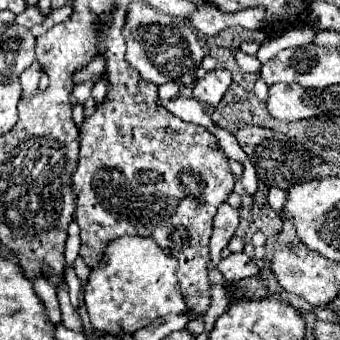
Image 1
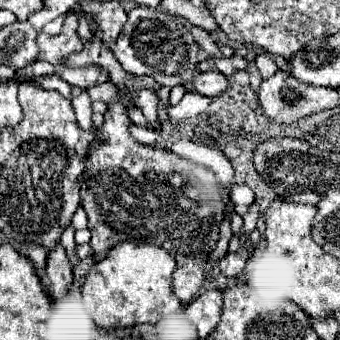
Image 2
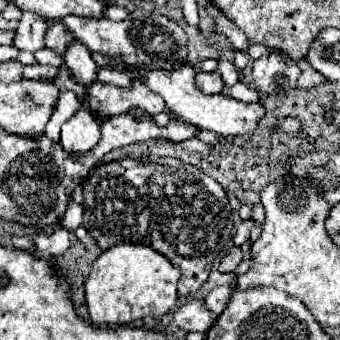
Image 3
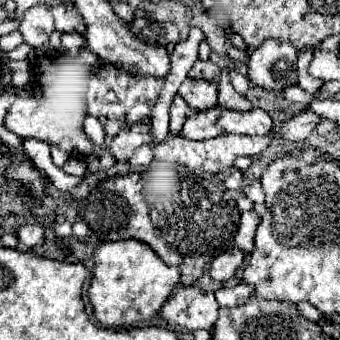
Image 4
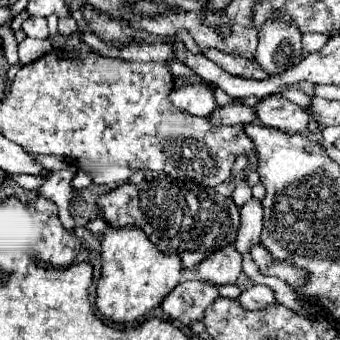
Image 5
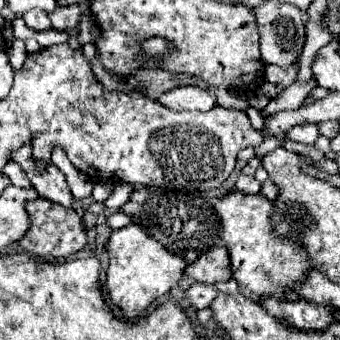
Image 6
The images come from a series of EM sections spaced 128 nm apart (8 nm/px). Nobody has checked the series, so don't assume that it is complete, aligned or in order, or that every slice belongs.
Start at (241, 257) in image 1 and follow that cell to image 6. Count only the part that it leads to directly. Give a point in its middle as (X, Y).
(214, 268)

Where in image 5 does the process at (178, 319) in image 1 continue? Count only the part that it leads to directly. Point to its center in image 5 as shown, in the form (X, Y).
(253, 299)

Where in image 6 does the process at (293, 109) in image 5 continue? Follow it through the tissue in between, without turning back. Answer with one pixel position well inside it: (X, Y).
(308, 133)

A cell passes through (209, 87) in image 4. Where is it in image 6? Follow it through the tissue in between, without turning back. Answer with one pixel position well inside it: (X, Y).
(186, 98)

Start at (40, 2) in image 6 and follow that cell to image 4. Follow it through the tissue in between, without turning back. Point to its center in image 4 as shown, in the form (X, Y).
(68, 20)

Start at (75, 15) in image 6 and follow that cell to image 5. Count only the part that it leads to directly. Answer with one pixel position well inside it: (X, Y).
(67, 26)

